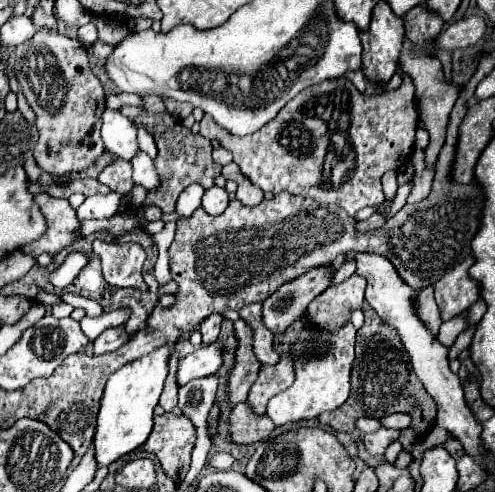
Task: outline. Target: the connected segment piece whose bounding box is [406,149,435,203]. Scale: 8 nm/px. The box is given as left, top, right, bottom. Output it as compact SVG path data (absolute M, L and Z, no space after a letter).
M416 149L412 153L410 165L414 167L414 175L410 179L412 189L410 189L410 195L408 195L406 203L416 203L416 201L422 201L422 199L425 199L429 195L430 181L432 183L435 170L433 167L426 165L425 150L422 149Z

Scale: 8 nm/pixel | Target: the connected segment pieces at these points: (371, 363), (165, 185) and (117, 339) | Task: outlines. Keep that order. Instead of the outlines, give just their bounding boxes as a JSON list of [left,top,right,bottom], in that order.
[[318,309,436,439],[134,95,220,213],[94,327,130,355]]

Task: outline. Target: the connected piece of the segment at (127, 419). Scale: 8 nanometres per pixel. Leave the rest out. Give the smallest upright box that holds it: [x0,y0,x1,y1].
[96,345,172,467]

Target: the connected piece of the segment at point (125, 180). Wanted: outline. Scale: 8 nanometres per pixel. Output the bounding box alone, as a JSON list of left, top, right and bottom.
[98,159,132,193]

